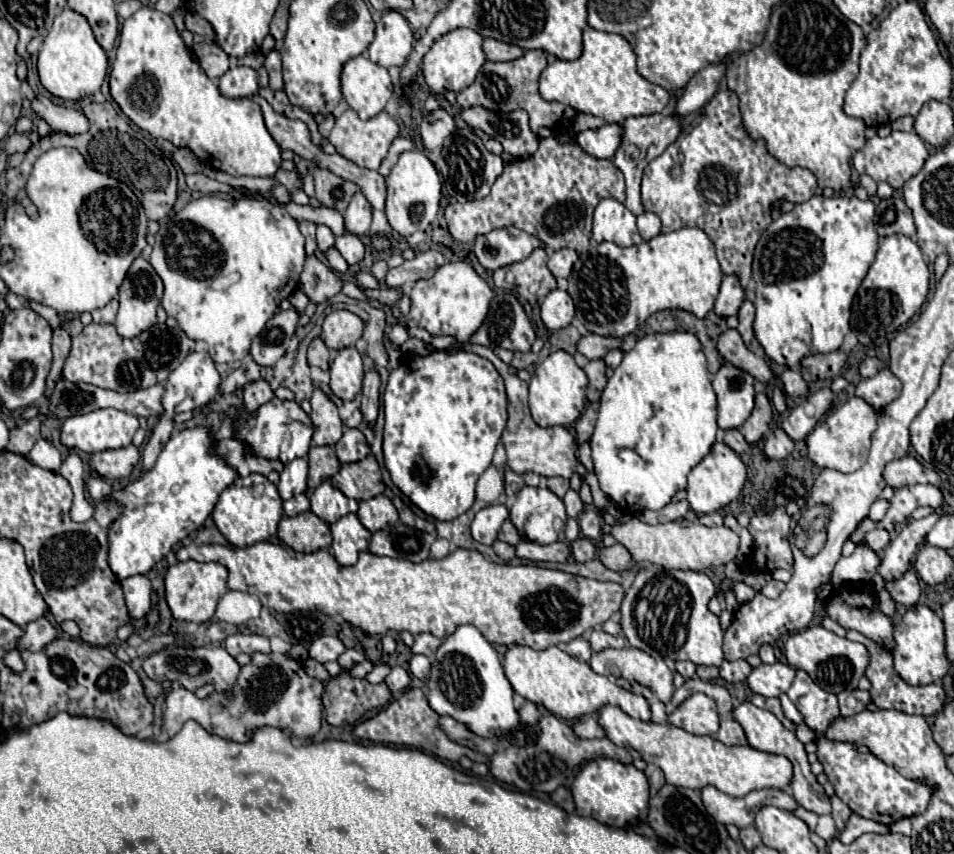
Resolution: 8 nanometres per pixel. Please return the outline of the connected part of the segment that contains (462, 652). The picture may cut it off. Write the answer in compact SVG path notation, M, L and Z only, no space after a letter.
M473 625L457 627L457 631L449 635L437 649L427 687L429 705L439 715L449 715L469 725L469 729L477 735L493 737L525 727L517 719L513 687L503 673L495 647Z

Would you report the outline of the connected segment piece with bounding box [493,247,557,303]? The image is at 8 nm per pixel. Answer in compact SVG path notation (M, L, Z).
M539 247L527 259L493 271L493 281L497 287L517 291L529 303L537 303L557 287L555 277L547 269L545 261L547 253L543 247Z

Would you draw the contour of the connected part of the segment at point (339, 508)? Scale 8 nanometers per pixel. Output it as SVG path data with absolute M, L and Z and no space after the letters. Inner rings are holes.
M329 481L321 483L311 495L311 511L321 517L325 523L335 523L347 513L357 513L357 501L345 497L337 487L333 487Z

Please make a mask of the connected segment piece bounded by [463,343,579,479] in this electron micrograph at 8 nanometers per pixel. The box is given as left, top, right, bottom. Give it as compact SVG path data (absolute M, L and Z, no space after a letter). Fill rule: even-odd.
M465 343L463 345L467 351L473 351L485 359L489 359L495 369L499 371L499 375L503 377L505 381L505 389L507 389L507 401L509 401L509 419L507 419L507 425L503 429L503 443L505 443L505 449L507 449L507 465L515 471L515 473L527 473L527 471L533 471L537 475L543 475L543 477L555 477L555 475L561 475L565 479L569 479L575 471L577 471L577 443L575 443L575 437L571 435L571 431L567 427L539 427L531 417L529 413L529 407L527 407L527 383L521 381L517 375L511 375L509 373L509 365L505 365L499 357L493 355L491 349L487 347L481 347L481 345L473 345L473 343Z

